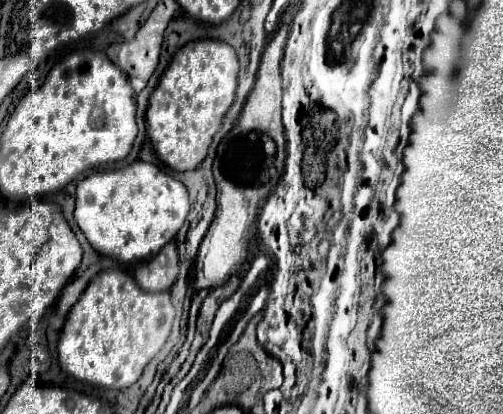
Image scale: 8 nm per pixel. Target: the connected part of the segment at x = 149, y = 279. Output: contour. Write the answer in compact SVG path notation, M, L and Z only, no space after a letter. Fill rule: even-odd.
M169 241L153 259L141 263L141 267L135 269L135 281L137 285L141 285L141 289L149 293L169 291L173 281L177 279L177 273L179 273L177 245Z

